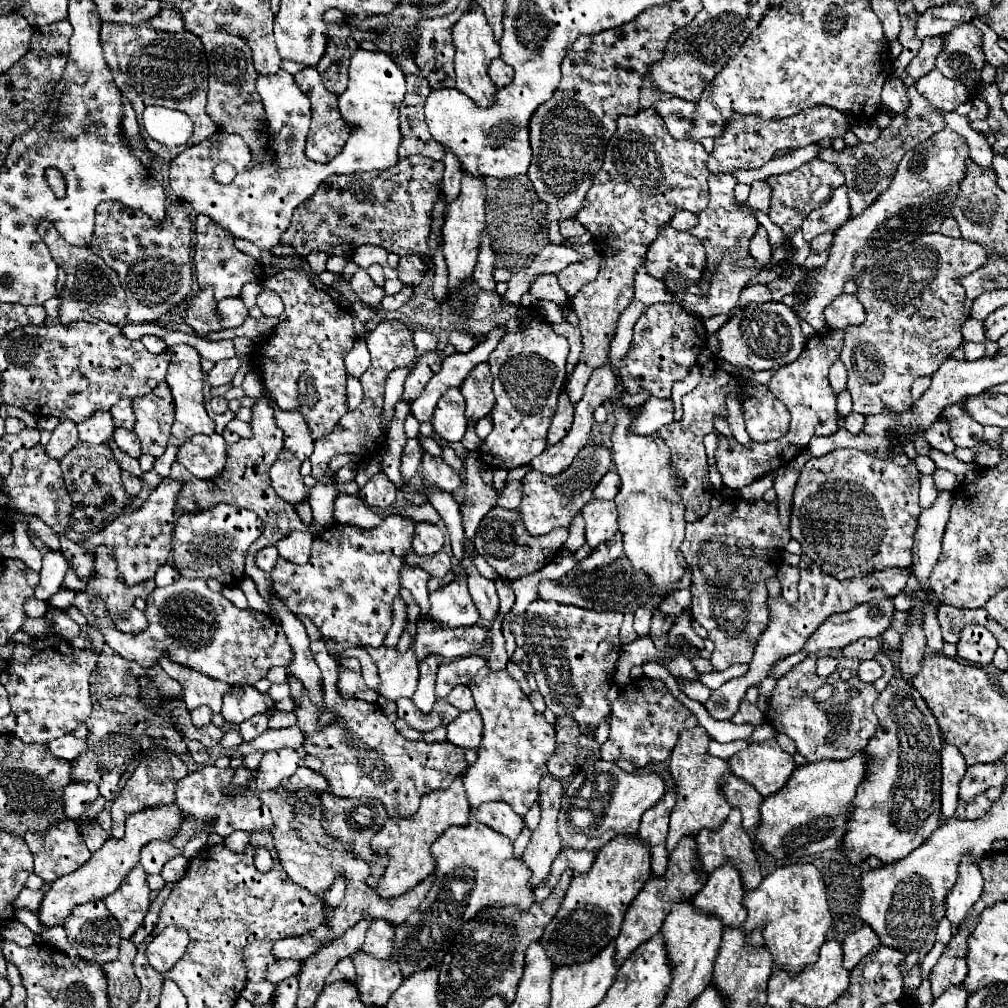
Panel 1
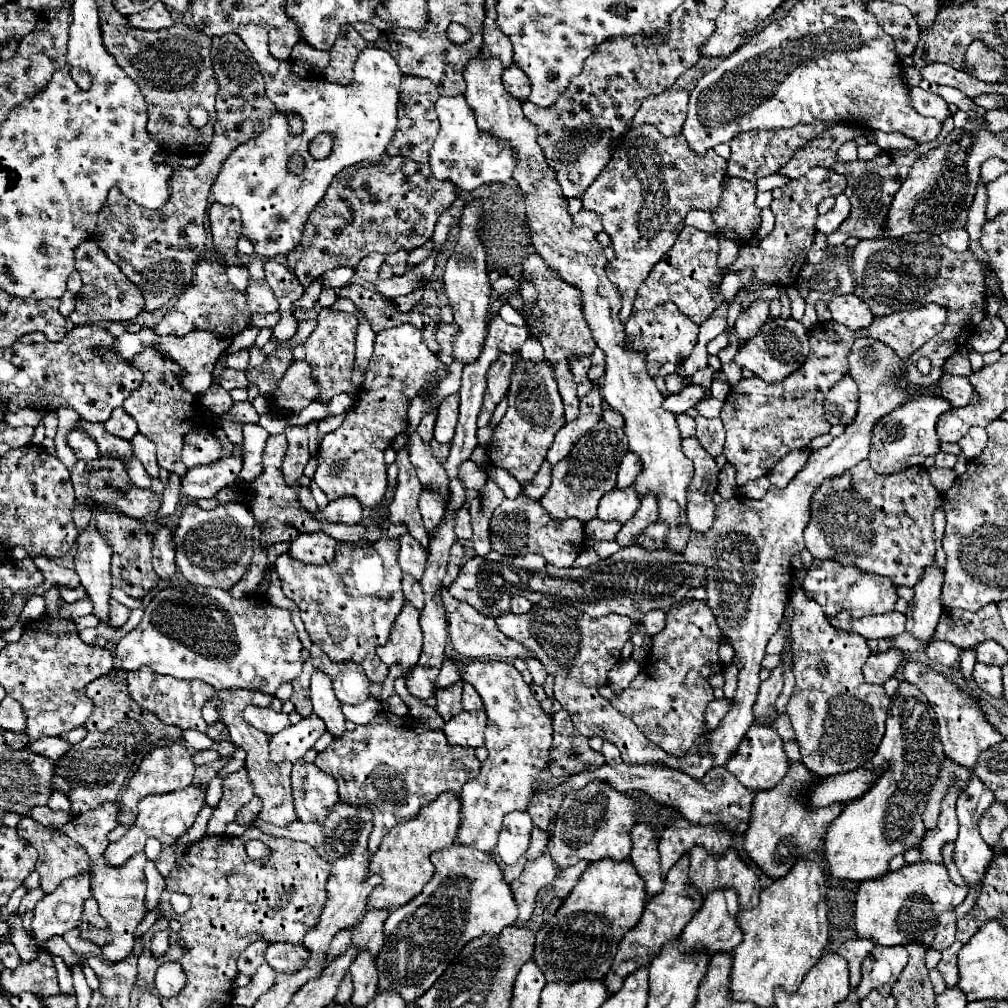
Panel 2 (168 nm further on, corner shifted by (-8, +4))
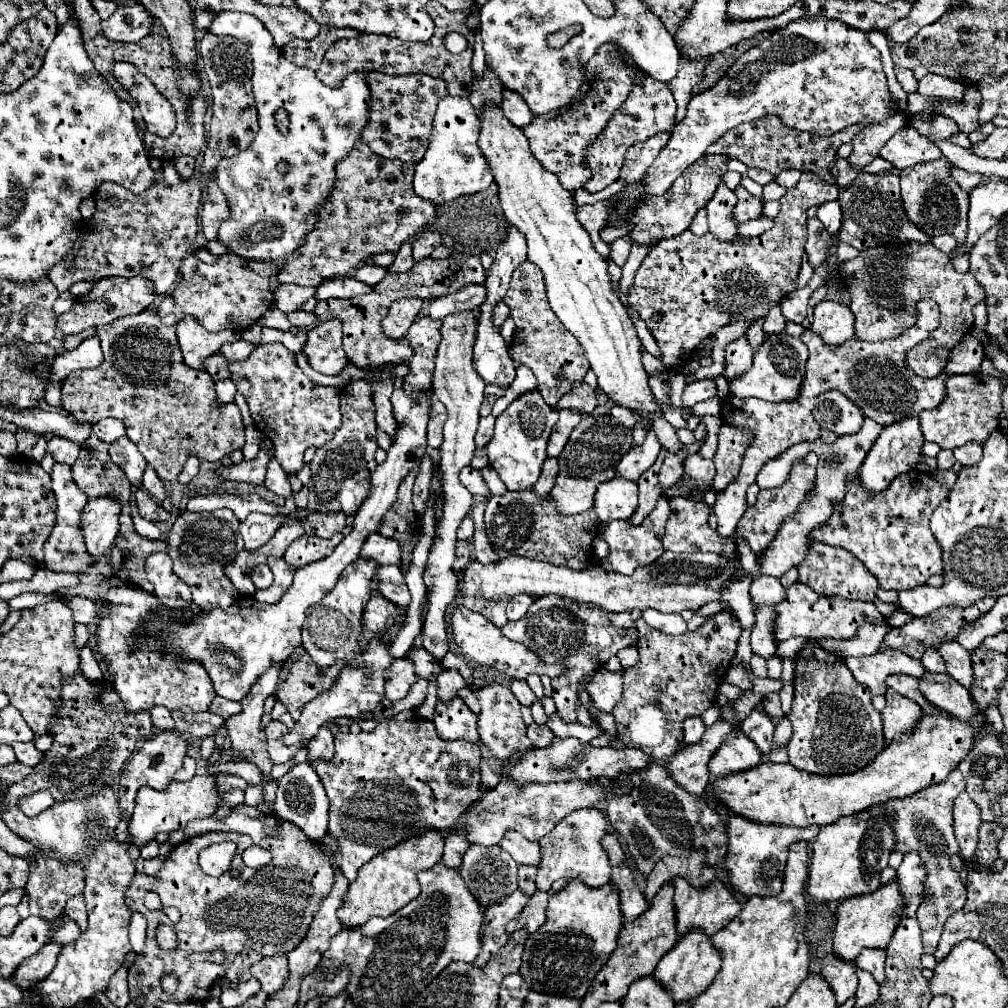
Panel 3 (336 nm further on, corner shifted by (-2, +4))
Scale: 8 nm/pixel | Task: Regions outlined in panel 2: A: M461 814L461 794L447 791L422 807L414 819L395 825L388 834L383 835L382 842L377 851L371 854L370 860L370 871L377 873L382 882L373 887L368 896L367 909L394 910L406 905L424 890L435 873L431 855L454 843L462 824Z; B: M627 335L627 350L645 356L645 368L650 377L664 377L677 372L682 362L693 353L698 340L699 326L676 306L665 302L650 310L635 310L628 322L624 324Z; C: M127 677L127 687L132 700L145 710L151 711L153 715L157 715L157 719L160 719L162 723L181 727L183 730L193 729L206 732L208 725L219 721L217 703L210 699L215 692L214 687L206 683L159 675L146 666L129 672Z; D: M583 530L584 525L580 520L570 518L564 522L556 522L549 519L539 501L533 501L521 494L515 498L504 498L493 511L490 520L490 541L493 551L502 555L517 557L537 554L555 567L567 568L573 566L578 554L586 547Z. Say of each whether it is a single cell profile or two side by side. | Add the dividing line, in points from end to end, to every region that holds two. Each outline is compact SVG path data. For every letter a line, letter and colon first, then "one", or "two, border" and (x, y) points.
A: one
B: one
C: two, border (210, 699), (200, 710), (201, 717), (208, 724)
D: one

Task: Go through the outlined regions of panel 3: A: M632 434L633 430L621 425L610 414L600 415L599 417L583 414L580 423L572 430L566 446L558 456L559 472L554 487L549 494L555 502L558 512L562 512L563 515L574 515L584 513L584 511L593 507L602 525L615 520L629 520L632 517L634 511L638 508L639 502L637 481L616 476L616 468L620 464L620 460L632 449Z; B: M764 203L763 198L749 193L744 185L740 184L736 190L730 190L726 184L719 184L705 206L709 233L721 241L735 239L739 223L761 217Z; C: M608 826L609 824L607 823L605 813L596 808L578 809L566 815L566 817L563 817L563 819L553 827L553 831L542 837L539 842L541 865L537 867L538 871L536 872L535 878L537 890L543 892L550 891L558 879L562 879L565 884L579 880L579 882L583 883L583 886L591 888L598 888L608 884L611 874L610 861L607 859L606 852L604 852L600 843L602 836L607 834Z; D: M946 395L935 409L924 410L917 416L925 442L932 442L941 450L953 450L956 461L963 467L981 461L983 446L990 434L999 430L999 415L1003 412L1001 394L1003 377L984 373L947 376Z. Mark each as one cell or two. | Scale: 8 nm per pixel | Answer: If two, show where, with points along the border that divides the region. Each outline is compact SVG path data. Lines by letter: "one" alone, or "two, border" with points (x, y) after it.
A: two, border (615, 476), (606, 479), (597, 487), (594, 493), (593, 506)
B: two, border (735, 190), (734, 194), (737, 197), (737, 202), (732, 210), (732, 214), (738, 223)
C: one
D: two, border (982, 446), (977, 442), (971, 441), (952, 449)

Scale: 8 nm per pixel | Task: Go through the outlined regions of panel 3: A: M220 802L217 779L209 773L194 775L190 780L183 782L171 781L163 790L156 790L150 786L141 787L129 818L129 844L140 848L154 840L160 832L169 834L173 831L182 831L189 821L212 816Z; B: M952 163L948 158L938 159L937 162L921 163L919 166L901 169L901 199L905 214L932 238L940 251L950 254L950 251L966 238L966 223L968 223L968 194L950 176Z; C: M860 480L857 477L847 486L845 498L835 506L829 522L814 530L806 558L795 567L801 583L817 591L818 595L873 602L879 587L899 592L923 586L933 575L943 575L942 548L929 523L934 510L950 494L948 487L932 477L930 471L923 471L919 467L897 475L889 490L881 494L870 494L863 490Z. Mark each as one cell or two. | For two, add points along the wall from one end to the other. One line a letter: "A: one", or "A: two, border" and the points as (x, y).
A: one
B: two, border (932, 238), (935, 235), (947, 233), (956, 241)
C: two, border (812, 541), (818, 540), (845, 548), (862, 563), (879, 586)

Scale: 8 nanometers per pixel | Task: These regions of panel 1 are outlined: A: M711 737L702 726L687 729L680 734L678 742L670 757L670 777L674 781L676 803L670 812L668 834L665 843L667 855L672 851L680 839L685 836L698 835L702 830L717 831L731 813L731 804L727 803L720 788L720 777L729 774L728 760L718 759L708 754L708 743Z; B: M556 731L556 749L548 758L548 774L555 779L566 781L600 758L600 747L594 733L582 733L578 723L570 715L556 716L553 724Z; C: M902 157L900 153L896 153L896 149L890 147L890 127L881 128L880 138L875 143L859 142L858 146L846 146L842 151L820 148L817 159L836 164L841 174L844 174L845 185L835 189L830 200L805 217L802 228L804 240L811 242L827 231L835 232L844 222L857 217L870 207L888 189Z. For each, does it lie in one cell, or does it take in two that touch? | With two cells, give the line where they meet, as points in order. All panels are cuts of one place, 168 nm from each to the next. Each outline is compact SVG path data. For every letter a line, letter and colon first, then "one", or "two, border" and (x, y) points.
A: one
B: one
C: two, border (845, 185), (848, 192), (849, 218)

